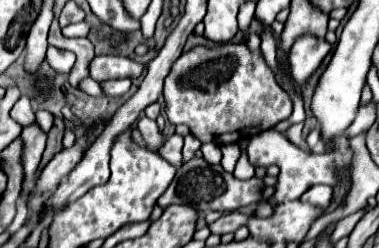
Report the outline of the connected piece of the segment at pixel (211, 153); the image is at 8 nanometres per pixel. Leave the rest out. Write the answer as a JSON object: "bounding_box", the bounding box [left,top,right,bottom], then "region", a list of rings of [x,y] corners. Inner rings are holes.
{"bounding_box":[200,143,222,165],"region":[[[206,143],[206,145],[202,145],[200,149],[202,149],[202,153],[204,153],[204,159],[206,159],[208,163],[212,163],[212,165],[220,163],[220,159],[222,159],[222,153],[220,153],[220,147],[218,147],[218,145],[214,145],[214,143]]]}

